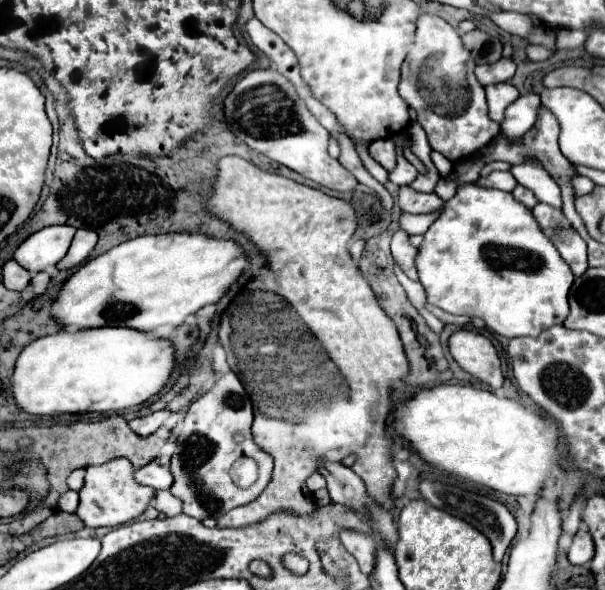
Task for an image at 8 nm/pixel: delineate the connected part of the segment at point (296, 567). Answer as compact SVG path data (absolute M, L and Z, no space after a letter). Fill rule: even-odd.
M284 554L284 566L294 574L302 574L304 570L308 570L308 562L300 554Z

